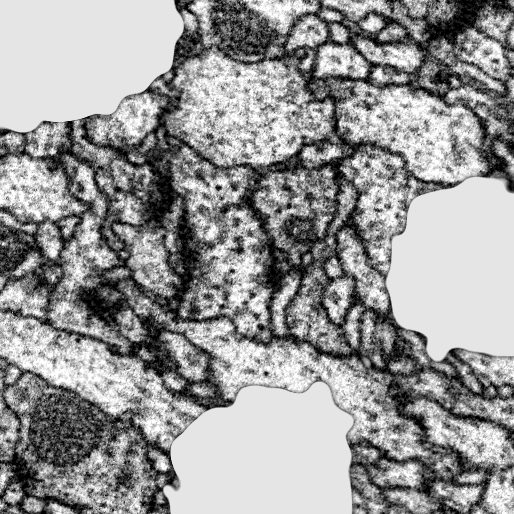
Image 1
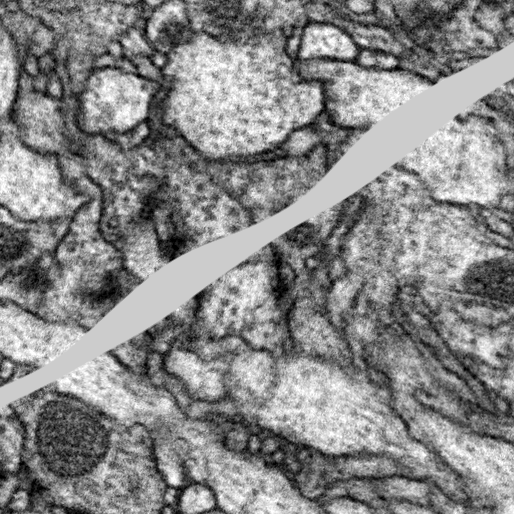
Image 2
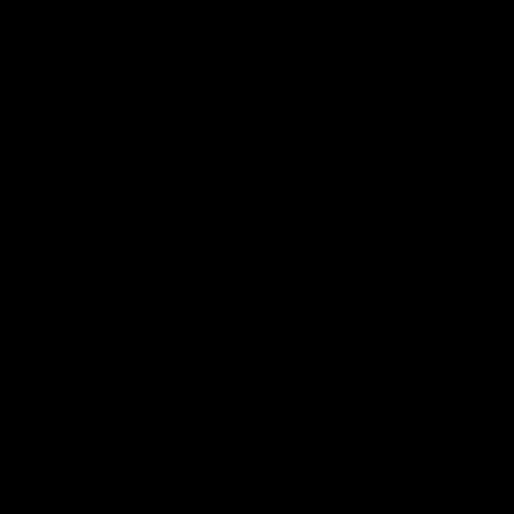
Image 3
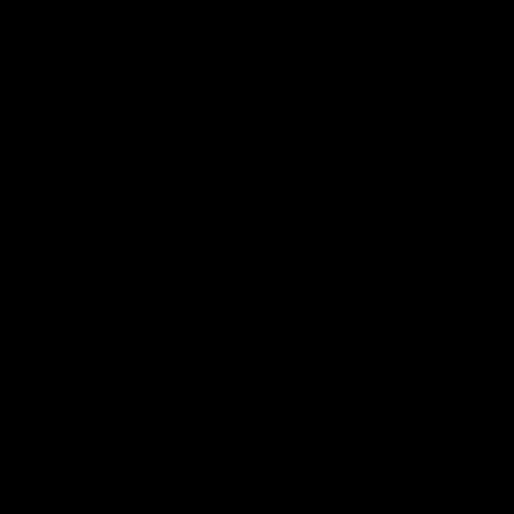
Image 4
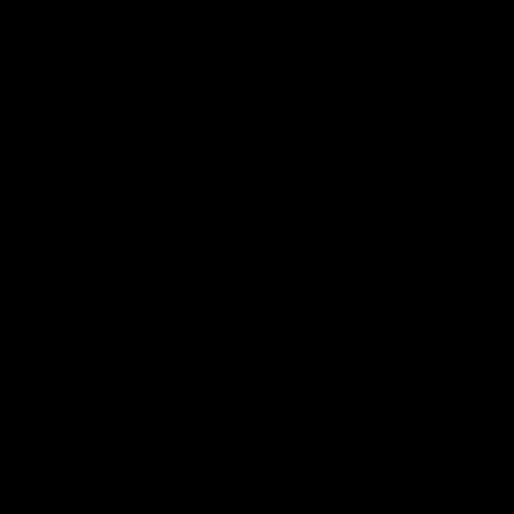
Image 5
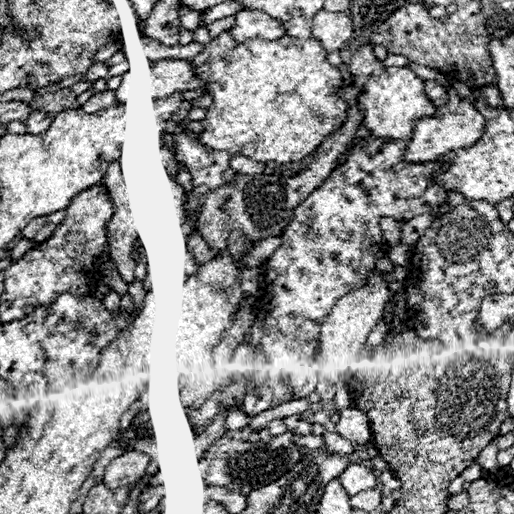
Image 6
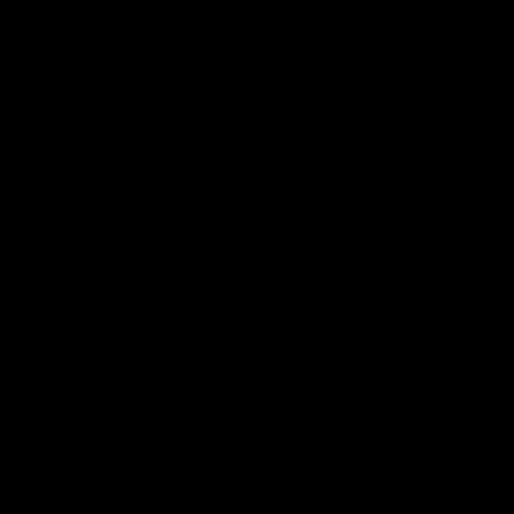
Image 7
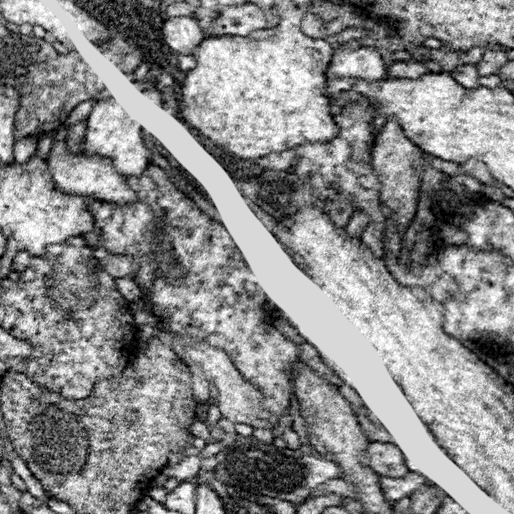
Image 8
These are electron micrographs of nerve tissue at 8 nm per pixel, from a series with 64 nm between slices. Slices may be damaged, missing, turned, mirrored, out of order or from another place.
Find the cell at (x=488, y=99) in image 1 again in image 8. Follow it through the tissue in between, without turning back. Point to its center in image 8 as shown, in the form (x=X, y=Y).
(x=465, y=74)

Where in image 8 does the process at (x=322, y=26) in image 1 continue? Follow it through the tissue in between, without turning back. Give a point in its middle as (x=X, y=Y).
(x=234, y=21)

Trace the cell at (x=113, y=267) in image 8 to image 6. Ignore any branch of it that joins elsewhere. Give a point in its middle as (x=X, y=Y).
(x=391, y=228)

